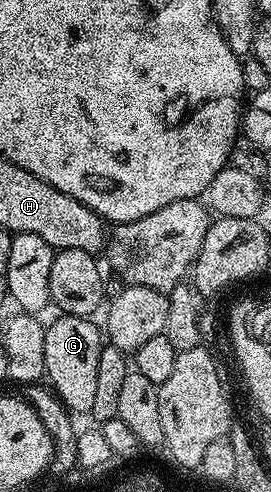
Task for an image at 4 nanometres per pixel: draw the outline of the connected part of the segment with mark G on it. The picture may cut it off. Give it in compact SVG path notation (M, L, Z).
M61 314L56 318L60 319L54 320L52 324L49 322L44 329L46 333L44 373L51 390L55 391L67 410L77 416L78 414L87 416L94 409L102 331L92 324L91 318L83 315Z

